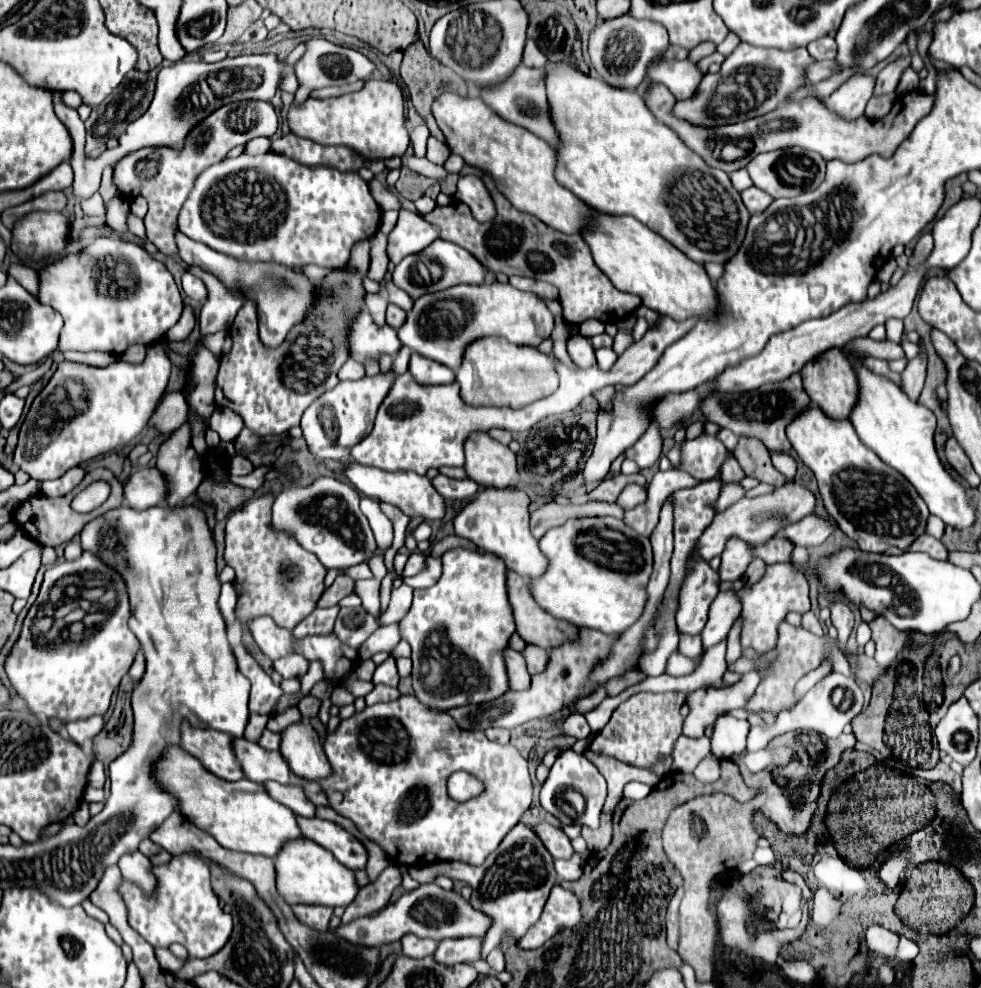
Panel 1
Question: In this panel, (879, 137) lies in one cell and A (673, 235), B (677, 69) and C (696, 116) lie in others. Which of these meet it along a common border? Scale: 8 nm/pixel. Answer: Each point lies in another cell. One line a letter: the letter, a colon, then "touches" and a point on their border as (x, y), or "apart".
A: touches (681, 138)
B: touches (665, 87)
C: touches (724, 123)

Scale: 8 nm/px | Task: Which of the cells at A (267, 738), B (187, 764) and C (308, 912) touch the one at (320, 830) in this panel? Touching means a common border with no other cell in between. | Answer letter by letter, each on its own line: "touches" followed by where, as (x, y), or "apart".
A: apart
B: touches (298, 826)
C: apart

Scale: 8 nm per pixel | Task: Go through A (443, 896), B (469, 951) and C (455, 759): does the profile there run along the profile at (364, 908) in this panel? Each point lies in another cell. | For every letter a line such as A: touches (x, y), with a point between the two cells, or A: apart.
A: touches (366, 915)
B: apart
C: touches (395, 864)

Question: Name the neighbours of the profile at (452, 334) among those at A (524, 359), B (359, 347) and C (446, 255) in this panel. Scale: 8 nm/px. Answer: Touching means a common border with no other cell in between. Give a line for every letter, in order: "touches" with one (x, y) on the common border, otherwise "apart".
A: touches (489, 336)
B: touches (399, 338)
C: touches (449, 287)

